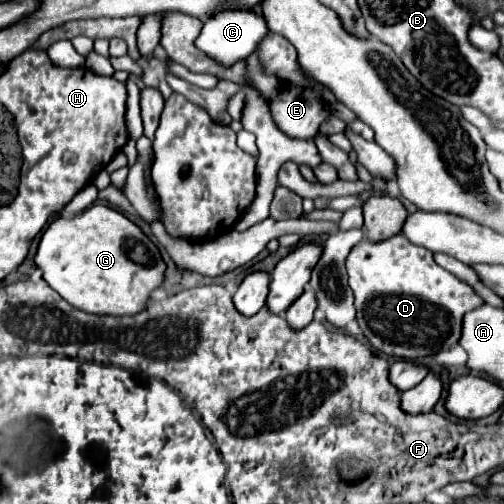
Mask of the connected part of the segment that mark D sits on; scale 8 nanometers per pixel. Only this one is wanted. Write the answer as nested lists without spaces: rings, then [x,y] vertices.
[[[403,234],[381,242],[363,238],[347,256],[347,274],[365,338],[375,350],[405,360],[449,348],[461,338],[463,314],[483,304],[469,284],[441,268],[427,248],[411,244]]]

